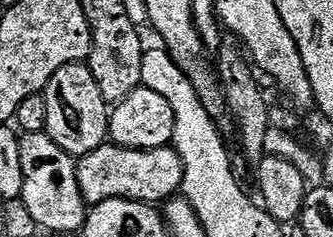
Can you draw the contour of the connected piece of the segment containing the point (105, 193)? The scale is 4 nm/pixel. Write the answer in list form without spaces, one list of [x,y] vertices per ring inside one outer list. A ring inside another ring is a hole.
[[[116,146],[96,148],[90,156],[84,157],[79,164],[79,179],[81,196],[86,205],[102,204],[104,200],[139,200],[142,202],[157,202],[165,200],[173,191],[182,187],[185,179],[185,167],[176,147],[157,148],[154,152],[132,152]]]

